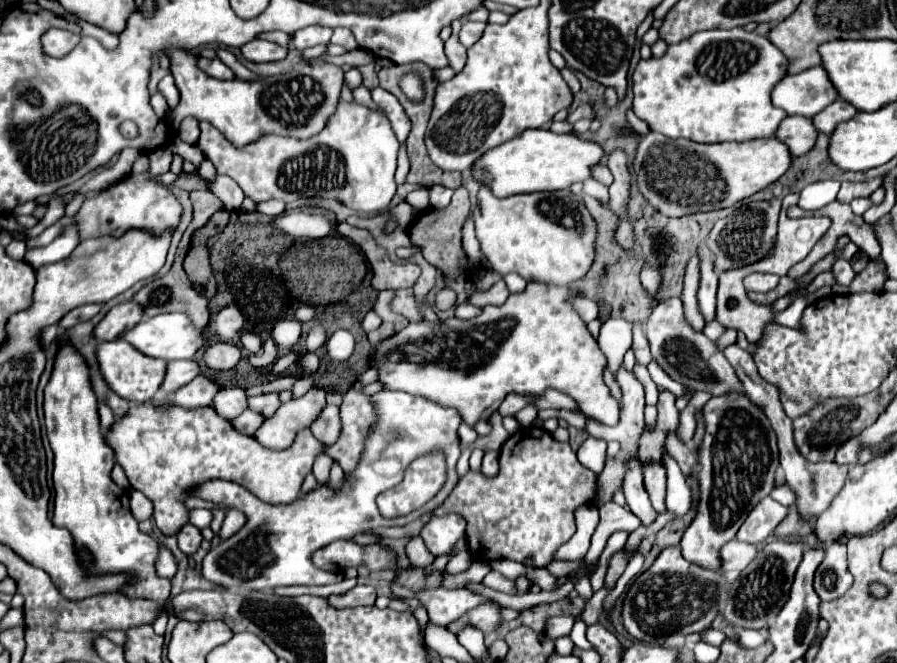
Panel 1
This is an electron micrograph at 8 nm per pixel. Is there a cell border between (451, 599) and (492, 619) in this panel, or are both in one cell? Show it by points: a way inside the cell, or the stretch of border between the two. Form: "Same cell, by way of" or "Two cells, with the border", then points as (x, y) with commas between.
Two cells, with the border (447, 627), (451, 622), (455, 622), (455, 620), (463, 616), (465, 612), (487, 603), (489, 600)

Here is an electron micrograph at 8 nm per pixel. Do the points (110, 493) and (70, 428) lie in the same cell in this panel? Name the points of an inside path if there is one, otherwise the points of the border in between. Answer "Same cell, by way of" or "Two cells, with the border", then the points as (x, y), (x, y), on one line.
Same cell, by way of (77, 458)

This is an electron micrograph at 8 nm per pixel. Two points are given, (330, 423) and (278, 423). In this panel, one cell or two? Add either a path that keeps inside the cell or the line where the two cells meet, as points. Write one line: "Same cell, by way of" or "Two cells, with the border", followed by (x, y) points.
Two cells, with the border (310, 429), (310, 425), (313, 425), (313, 422), (317, 420), (317, 418), (321, 415), (322, 409), (325, 409), (328, 403)

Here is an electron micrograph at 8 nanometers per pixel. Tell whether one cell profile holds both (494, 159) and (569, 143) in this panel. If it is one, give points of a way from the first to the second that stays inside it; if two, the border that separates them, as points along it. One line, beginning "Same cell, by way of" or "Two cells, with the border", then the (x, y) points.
Same cell, by way of (570, 147)

